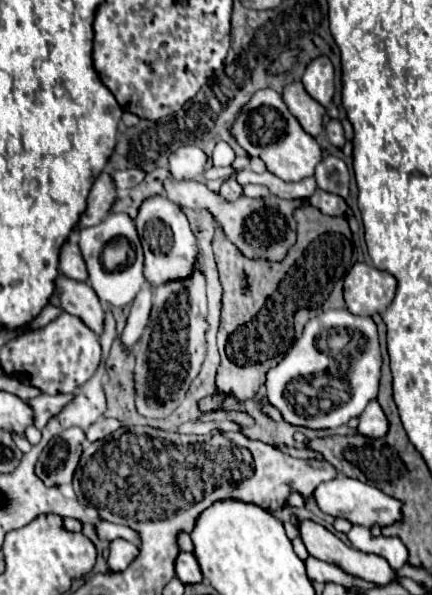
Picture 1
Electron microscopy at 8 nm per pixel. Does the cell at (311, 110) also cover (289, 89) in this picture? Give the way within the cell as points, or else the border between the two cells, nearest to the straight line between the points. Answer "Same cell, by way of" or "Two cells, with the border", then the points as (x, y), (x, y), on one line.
Same cell, by way of (303, 97)

